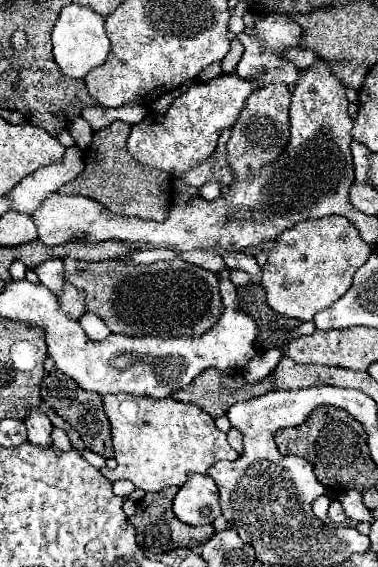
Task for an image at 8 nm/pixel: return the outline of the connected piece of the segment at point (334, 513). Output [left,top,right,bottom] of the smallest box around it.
[328,499,346,523]

